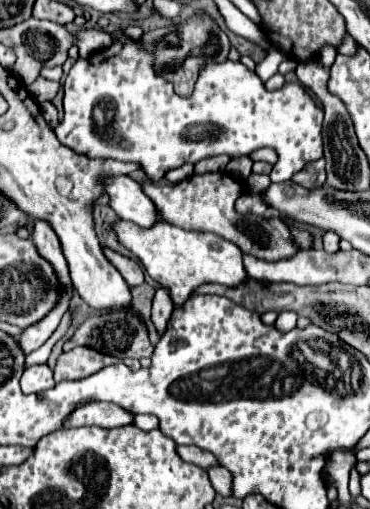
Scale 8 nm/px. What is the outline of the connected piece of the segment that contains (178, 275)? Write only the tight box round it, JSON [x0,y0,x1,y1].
[115,220,251,306]

